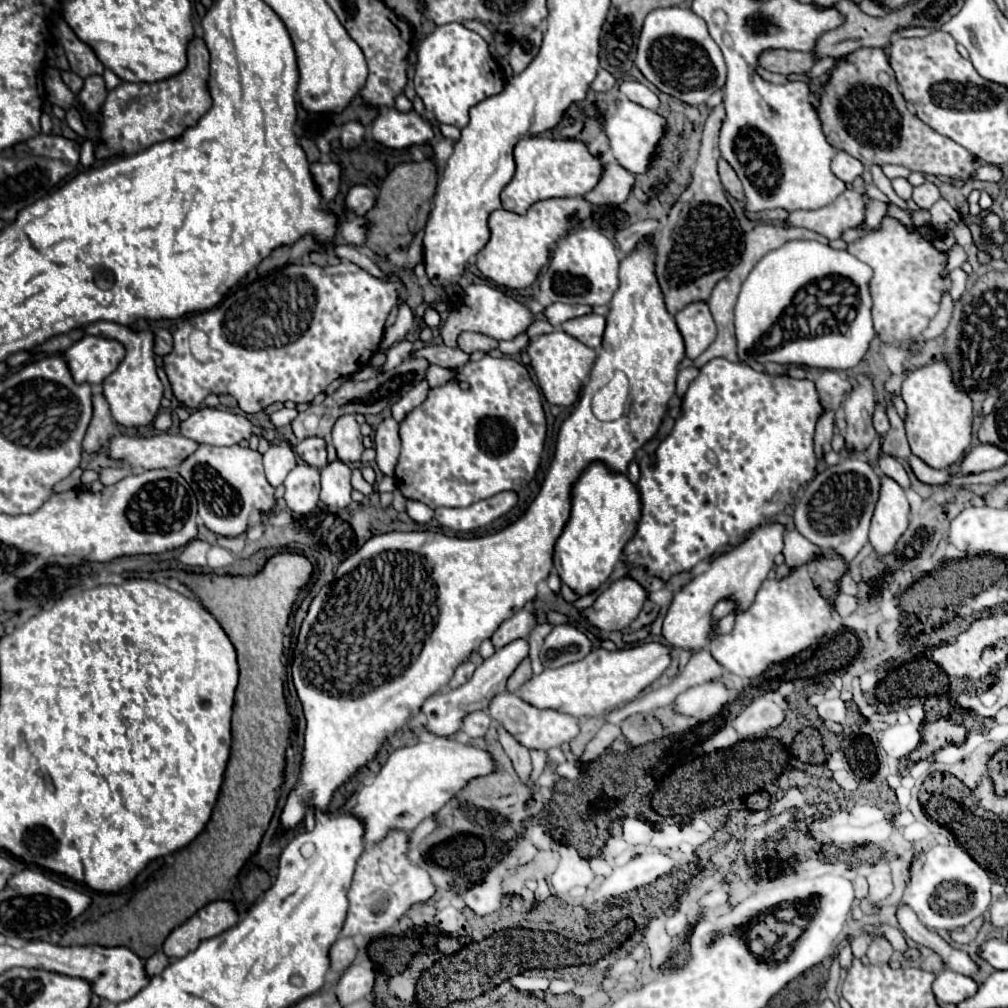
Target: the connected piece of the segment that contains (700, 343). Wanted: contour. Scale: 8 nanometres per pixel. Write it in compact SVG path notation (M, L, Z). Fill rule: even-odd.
M690 303L678 311L676 325L684 337L688 359L696 359L716 337L716 323L706 303Z

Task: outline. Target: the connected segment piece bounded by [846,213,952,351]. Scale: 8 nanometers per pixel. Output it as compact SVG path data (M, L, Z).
M888 213L884 215L880 227L866 229L860 239L848 243L846 251L874 269L874 275L870 279L870 295L876 335L882 341L894 339L896 343L912 351L916 347L916 337L940 311L942 295L950 291L952 283L942 275L948 263L948 255L938 251L934 243L918 229L902 225Z

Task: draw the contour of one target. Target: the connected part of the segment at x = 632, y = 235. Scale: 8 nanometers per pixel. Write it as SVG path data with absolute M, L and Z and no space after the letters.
M646 219L646 221L634 223L634 225L630 225L630 227L620 229L618 233L614 233L614 241L618 243L618 249L620 249L622 253L630 253L642 237L654 235L656 231L658 231L658 221Z

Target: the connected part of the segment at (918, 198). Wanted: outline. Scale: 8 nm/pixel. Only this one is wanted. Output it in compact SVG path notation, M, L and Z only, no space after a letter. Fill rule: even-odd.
M924 183L920 187L914 187L914 193L912 193L912 199L918 207L922 209L930 209L938 199L940 199L940 191L934 183Z

